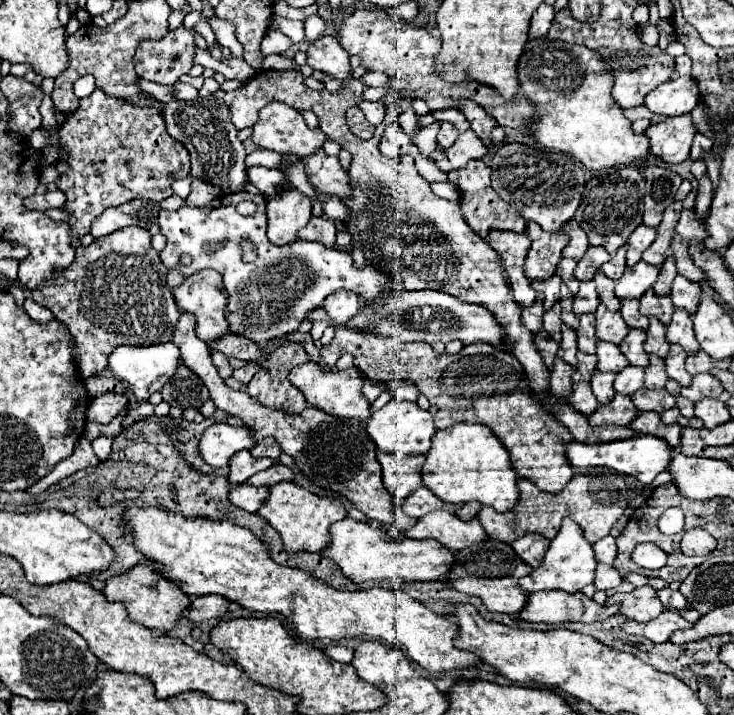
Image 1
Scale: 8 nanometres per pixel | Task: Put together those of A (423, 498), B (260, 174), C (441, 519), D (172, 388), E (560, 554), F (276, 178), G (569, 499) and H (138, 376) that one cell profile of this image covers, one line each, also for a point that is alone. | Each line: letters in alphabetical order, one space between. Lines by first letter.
A
B F
C
D
E
G
H

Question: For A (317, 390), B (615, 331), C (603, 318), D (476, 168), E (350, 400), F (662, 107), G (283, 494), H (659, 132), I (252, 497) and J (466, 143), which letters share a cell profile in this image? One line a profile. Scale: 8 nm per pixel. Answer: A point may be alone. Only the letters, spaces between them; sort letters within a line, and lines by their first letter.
A E
B C
D
F
G
H
I
J

